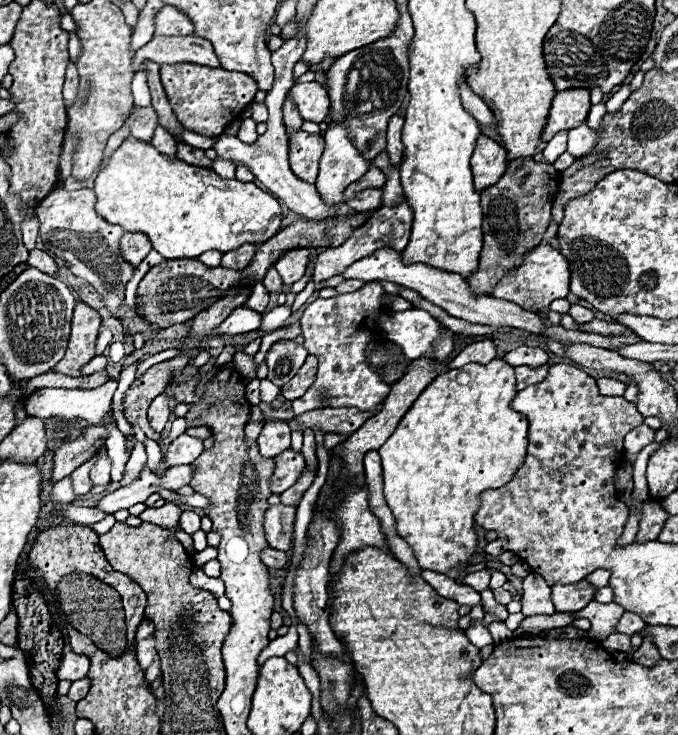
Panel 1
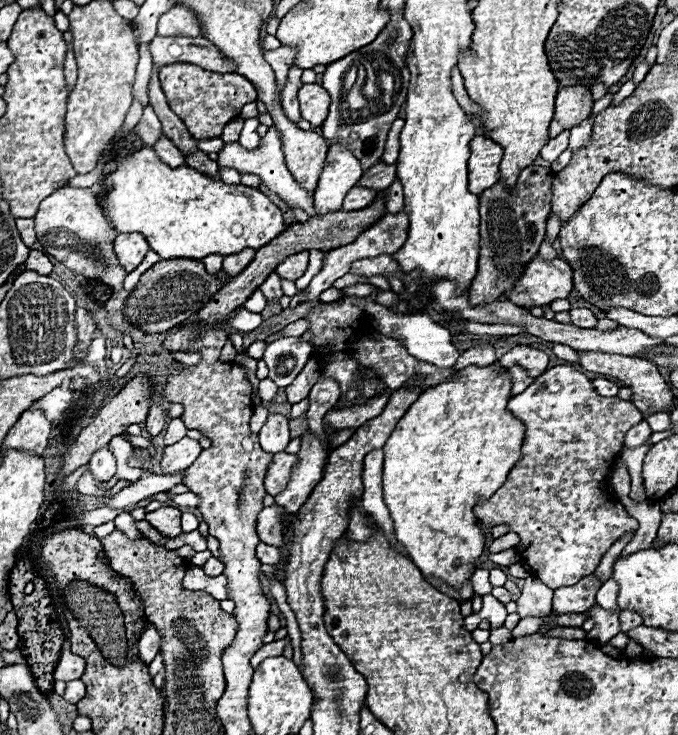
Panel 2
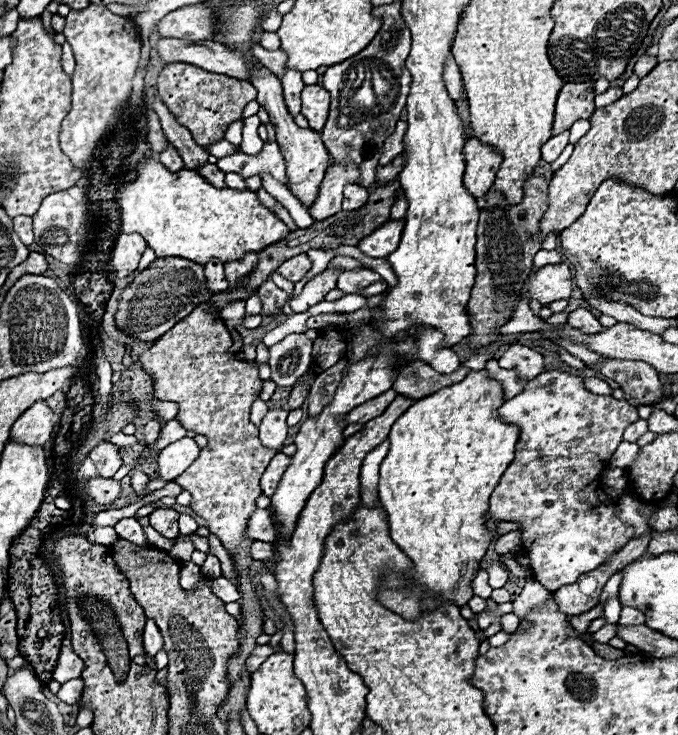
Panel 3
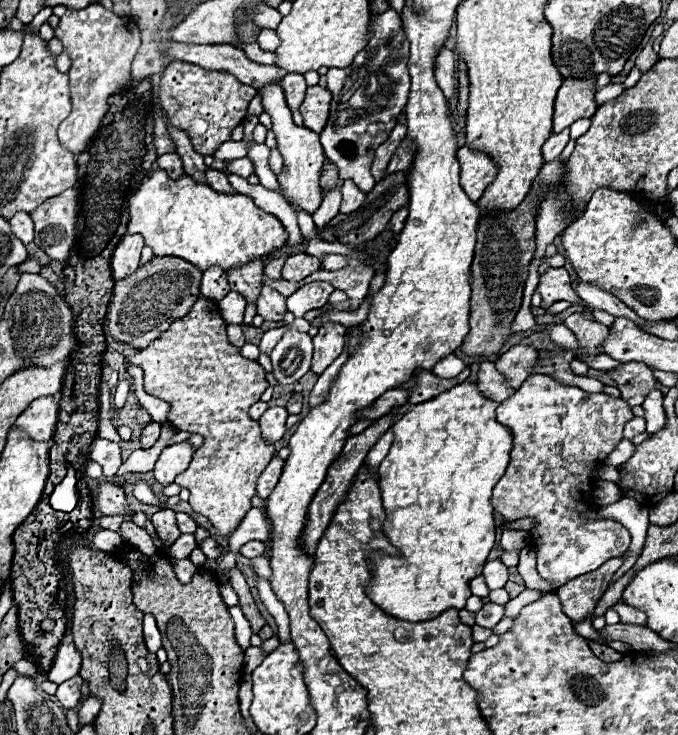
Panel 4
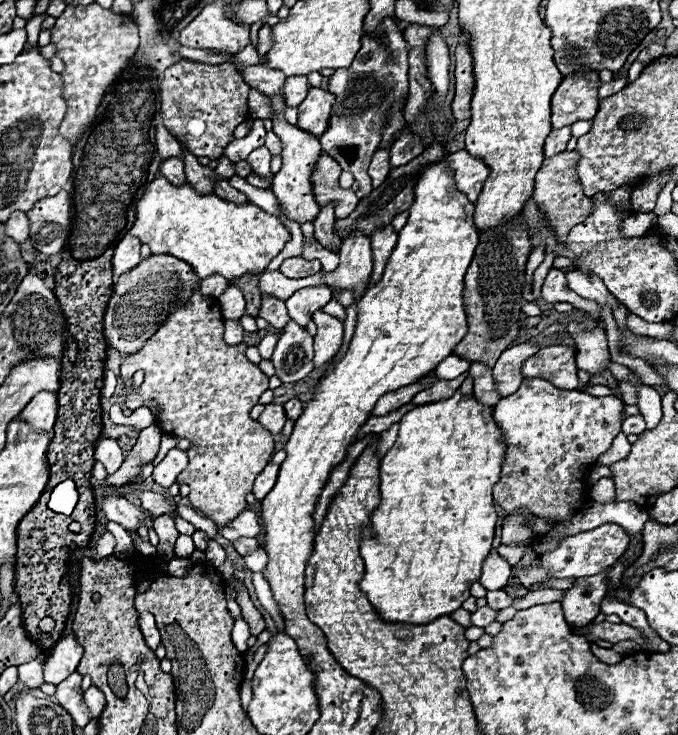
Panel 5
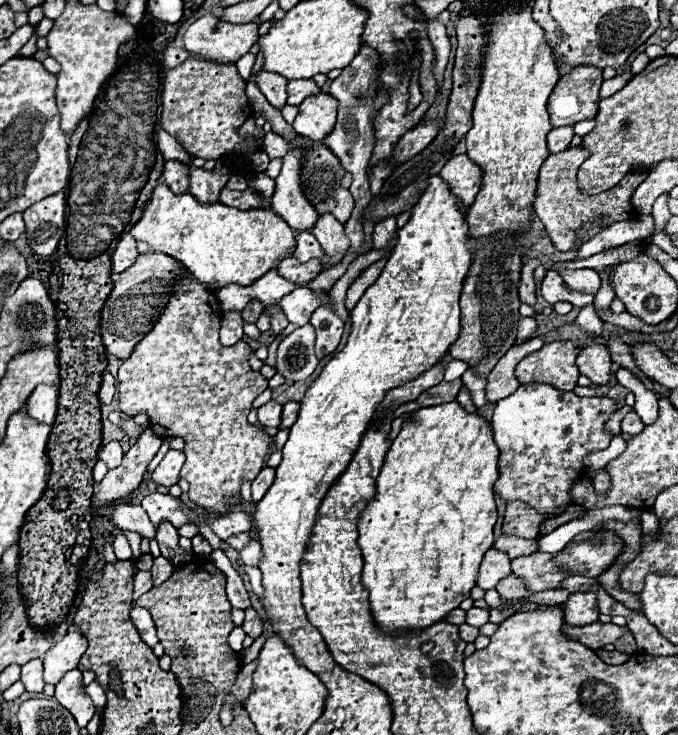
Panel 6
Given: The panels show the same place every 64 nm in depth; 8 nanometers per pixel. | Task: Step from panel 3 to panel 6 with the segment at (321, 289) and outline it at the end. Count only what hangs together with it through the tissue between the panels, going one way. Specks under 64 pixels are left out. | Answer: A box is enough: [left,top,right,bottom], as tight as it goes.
[278,288,326,326]

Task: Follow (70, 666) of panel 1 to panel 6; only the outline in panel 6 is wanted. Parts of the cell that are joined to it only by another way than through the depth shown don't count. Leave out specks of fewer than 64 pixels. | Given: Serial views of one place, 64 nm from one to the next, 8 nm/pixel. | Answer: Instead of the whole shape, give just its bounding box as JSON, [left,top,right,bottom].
[44,630,88,684]

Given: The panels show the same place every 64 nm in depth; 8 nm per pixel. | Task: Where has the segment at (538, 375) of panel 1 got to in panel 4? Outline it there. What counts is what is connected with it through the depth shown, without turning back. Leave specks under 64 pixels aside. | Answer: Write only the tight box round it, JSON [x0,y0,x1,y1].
[478,362,516,402]

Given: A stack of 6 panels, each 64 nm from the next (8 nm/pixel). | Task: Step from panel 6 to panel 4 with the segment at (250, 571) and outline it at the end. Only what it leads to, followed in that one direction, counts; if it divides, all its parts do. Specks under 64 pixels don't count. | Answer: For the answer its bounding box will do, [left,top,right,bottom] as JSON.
[258,578,290,642]

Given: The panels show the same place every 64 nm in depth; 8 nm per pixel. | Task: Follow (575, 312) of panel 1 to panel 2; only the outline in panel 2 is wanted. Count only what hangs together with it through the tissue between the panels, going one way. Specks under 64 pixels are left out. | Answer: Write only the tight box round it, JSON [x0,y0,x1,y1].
[570,308,596,328]

